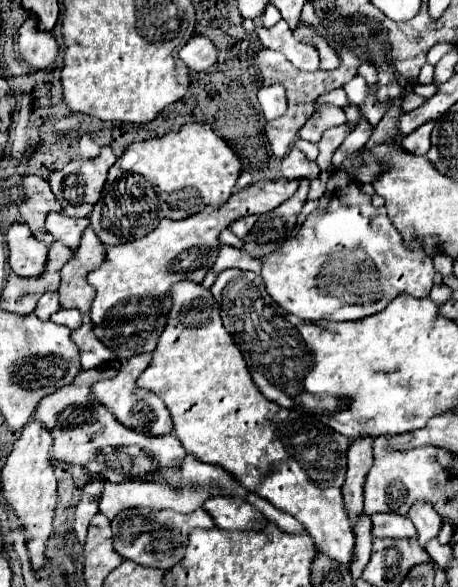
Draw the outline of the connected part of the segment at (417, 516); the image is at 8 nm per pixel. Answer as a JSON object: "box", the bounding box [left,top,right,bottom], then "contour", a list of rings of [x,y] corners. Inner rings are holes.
{"box":[409,503,441,547],"contour":[[[415,503],[409,511],[409,519],[413,521],[415,529],[417,529],[417,541],[421,547],[425,547],[431,539],[437,537],[439,529],[441,529],[441,519],[439,515],[433,511],[433,507],[429,503]]]}

